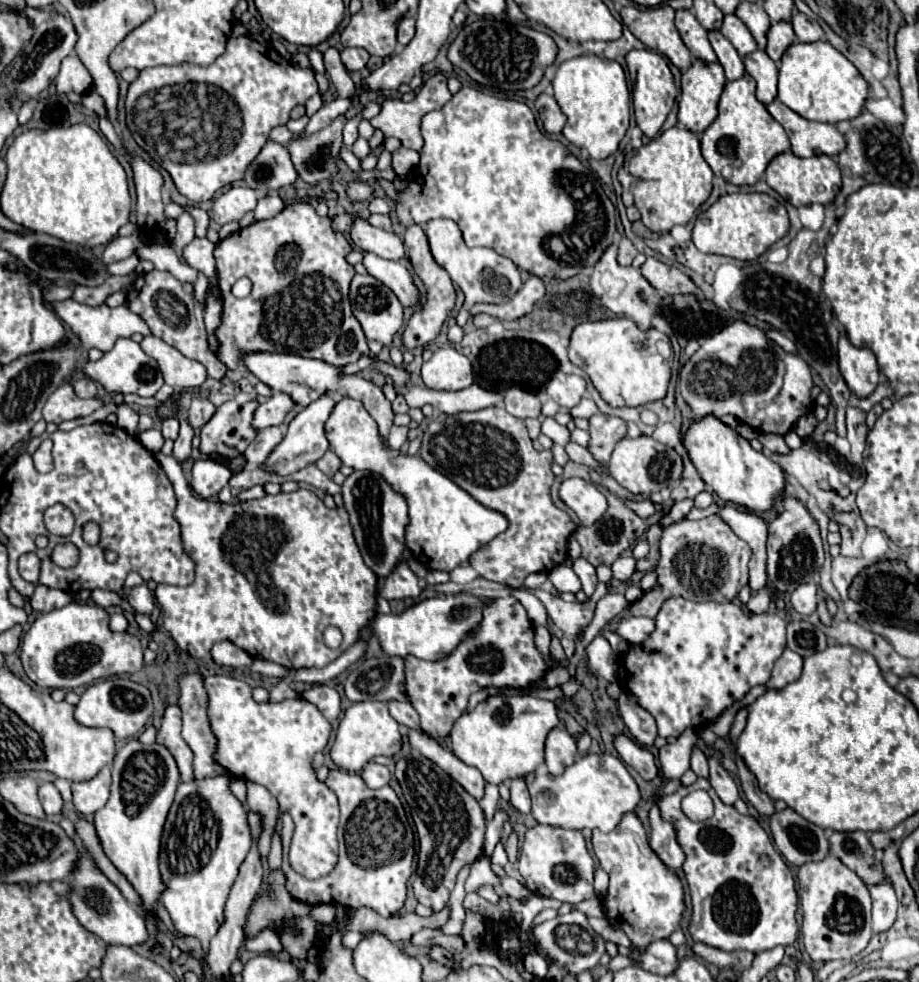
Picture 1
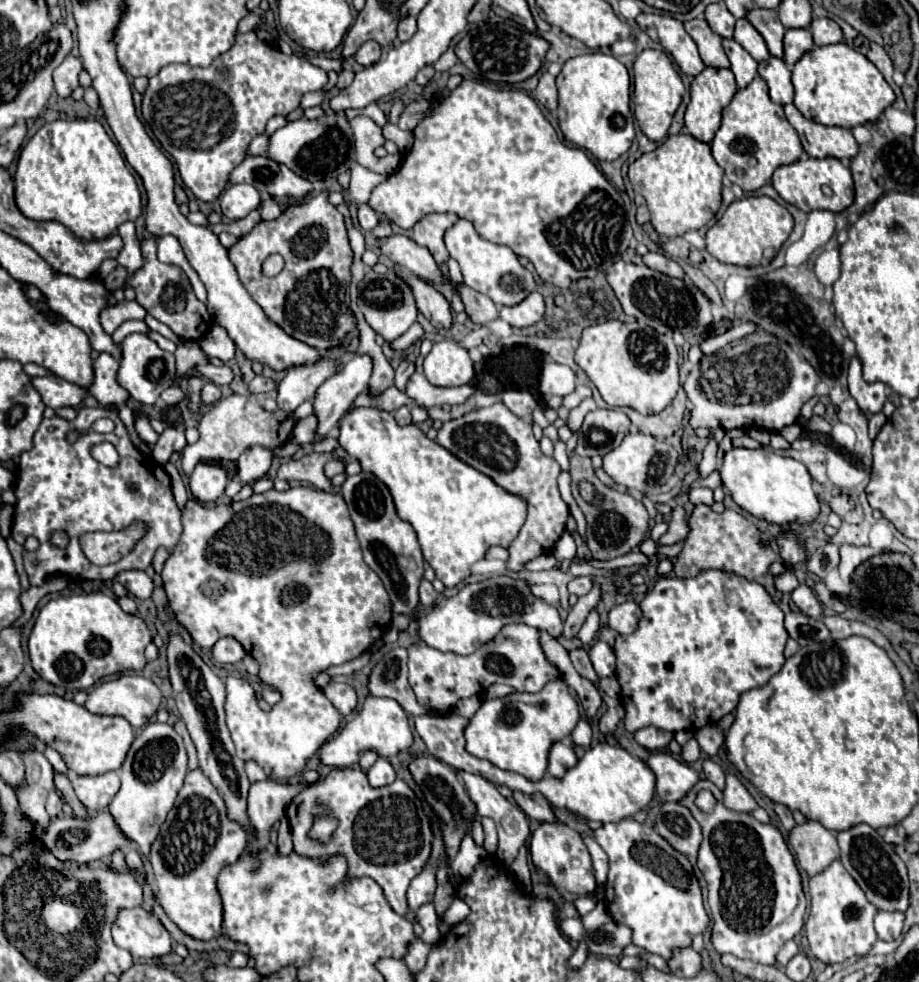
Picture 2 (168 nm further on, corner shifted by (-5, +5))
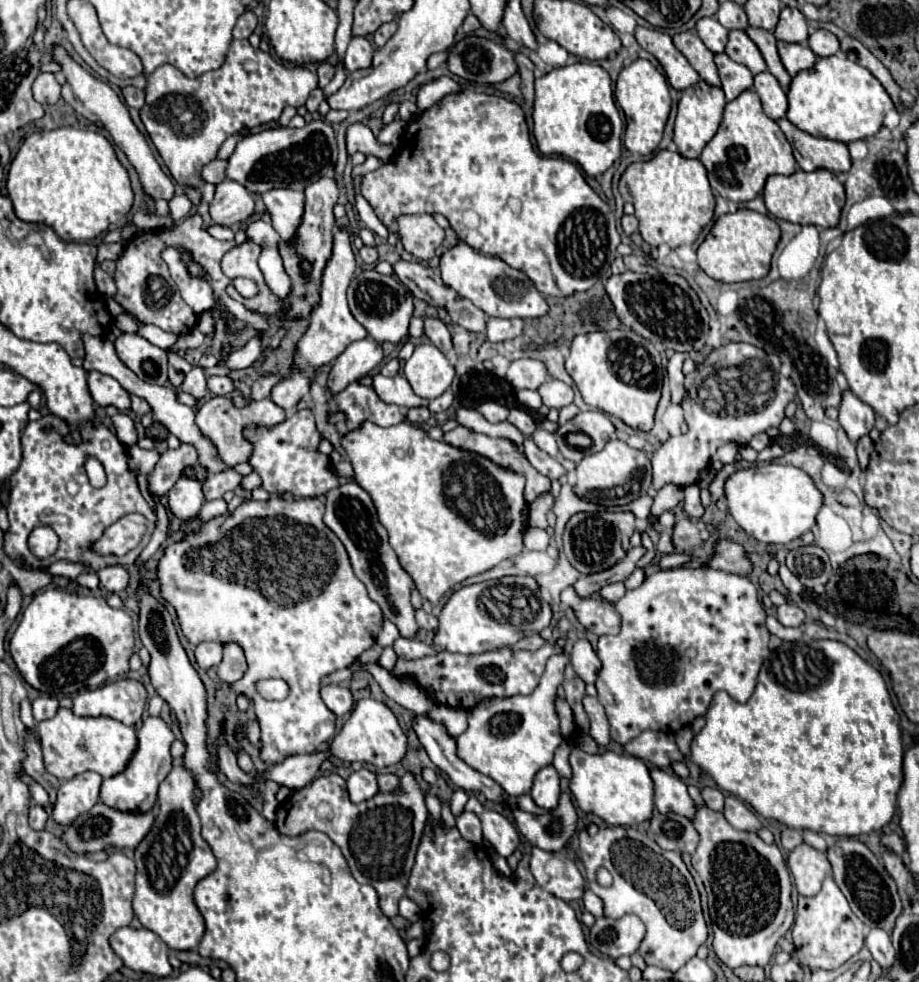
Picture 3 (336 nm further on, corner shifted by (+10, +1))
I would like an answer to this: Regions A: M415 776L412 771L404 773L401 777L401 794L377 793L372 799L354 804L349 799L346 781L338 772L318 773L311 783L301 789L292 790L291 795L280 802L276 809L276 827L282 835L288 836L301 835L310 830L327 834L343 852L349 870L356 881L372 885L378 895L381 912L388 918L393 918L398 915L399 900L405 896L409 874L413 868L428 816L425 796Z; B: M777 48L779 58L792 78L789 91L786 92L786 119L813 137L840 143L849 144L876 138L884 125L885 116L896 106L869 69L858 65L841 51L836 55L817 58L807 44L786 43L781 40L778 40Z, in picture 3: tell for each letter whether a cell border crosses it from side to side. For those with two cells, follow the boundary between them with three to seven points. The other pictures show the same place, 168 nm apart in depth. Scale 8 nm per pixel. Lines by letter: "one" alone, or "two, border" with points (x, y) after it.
A: one
B: two, border (817, 58), (810, 68), (801, 70), (792, 78)

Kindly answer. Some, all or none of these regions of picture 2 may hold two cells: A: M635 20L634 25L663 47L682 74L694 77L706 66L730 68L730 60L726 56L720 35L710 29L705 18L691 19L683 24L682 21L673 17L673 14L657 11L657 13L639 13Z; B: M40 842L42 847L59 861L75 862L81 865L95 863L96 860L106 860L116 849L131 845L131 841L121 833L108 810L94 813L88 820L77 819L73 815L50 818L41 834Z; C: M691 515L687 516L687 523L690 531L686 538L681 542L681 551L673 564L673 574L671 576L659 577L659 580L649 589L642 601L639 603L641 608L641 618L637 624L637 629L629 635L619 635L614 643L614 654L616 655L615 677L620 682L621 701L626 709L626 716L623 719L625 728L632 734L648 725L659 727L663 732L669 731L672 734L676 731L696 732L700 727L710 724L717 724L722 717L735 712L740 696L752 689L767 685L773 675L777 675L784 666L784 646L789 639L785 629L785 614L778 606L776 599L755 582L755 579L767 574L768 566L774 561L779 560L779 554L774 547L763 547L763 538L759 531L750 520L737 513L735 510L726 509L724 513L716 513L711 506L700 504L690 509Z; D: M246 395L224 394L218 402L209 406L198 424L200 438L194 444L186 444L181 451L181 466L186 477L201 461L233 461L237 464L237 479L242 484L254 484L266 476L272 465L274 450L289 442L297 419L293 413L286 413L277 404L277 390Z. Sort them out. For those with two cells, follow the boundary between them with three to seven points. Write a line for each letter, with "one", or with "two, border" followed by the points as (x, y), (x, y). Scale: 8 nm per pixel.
A: two, border (683, 24), (685, 31), (696, 46), (699, 57), (706, 65)
B: one
C: two, border (672, 575), (684, 578), (695, 576), (703, 570), (718, 569), (735, 573), (754, 582)
D: two, border (274, 448), (265, 447), (262, 444), (254, 444), (246, 448), (235, 462)

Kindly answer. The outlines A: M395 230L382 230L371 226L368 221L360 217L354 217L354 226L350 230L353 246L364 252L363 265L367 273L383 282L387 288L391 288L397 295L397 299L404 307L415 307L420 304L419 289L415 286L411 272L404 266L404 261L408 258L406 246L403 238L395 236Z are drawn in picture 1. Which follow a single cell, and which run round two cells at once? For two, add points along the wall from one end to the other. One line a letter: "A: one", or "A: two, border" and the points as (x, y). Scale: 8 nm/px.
A: two, border (364, 253), (371, 252), (386, 259), (402, 262)

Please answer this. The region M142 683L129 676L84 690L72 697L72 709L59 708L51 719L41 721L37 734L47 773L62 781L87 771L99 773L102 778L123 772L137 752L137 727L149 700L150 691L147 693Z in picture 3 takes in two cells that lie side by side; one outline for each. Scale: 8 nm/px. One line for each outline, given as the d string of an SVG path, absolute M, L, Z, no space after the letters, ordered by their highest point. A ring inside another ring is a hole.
M129 676L79 692L72 697L72 711L80 717L111 717L125 725L139 727L150 695L142 683Z
M59 708L51 719L41 721L37 725L37 734L44 755L44 767L47 773L60 781L73 779L87 771L99 773L102 778L113 777L126 769L138 746L137 727L111 717L80 717L66 708Z

